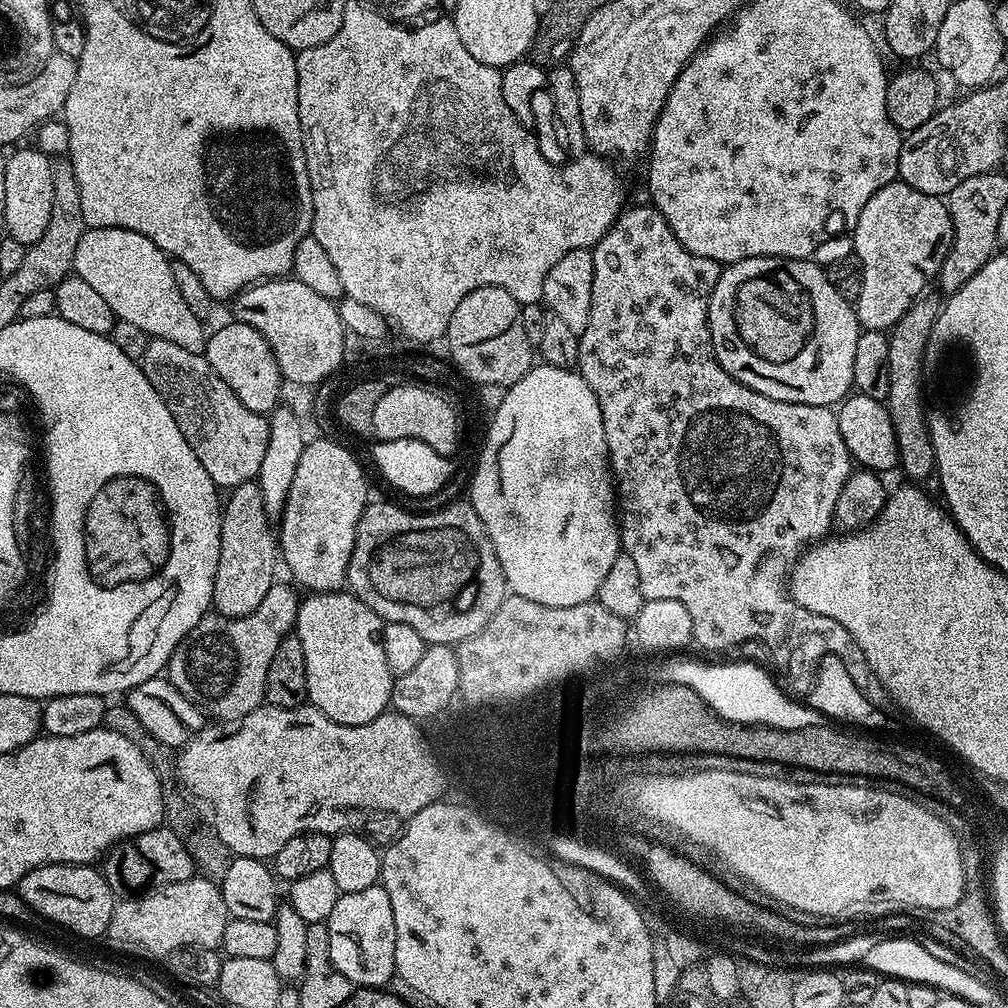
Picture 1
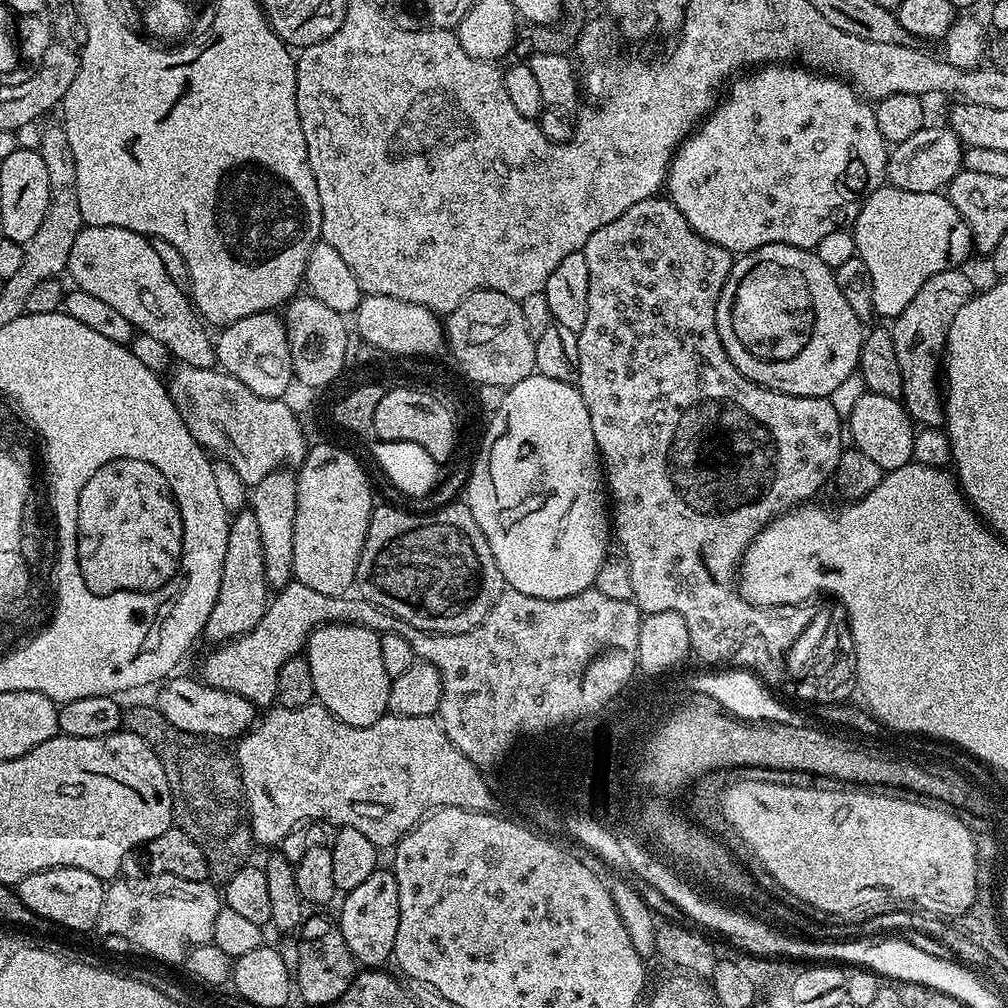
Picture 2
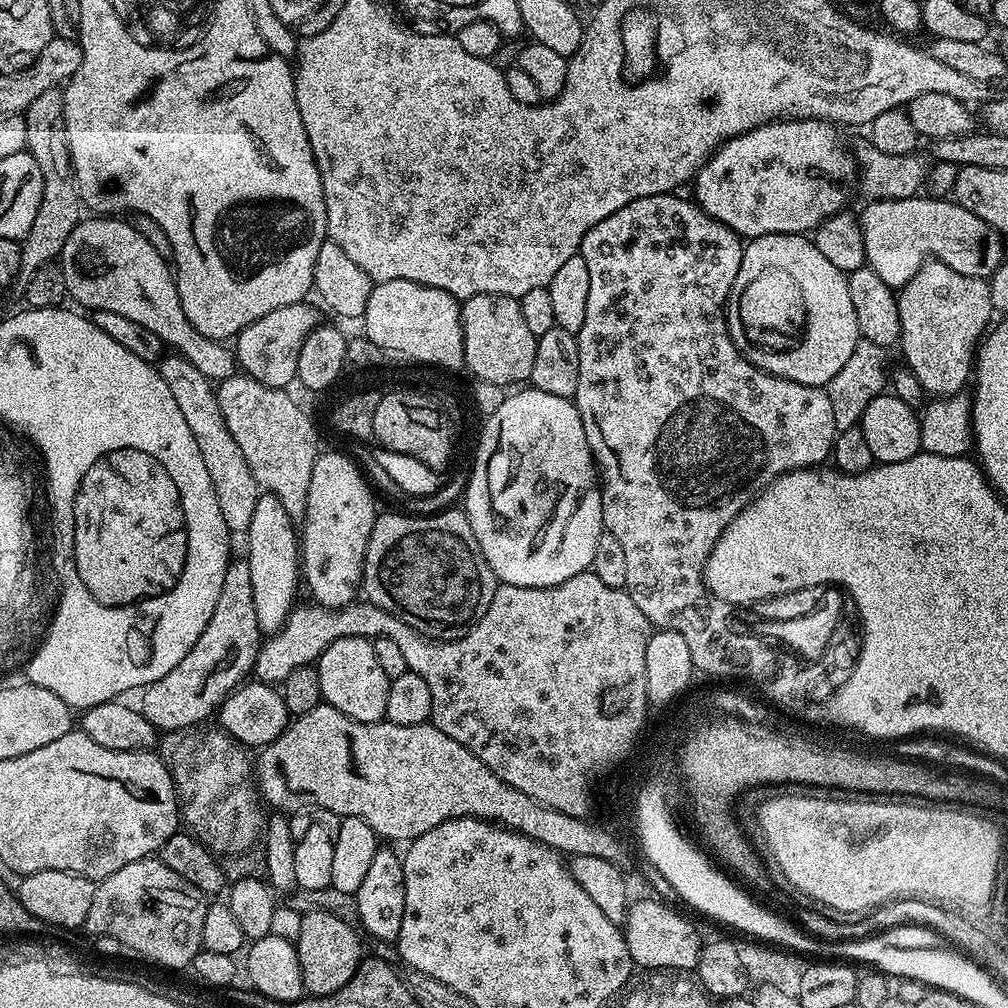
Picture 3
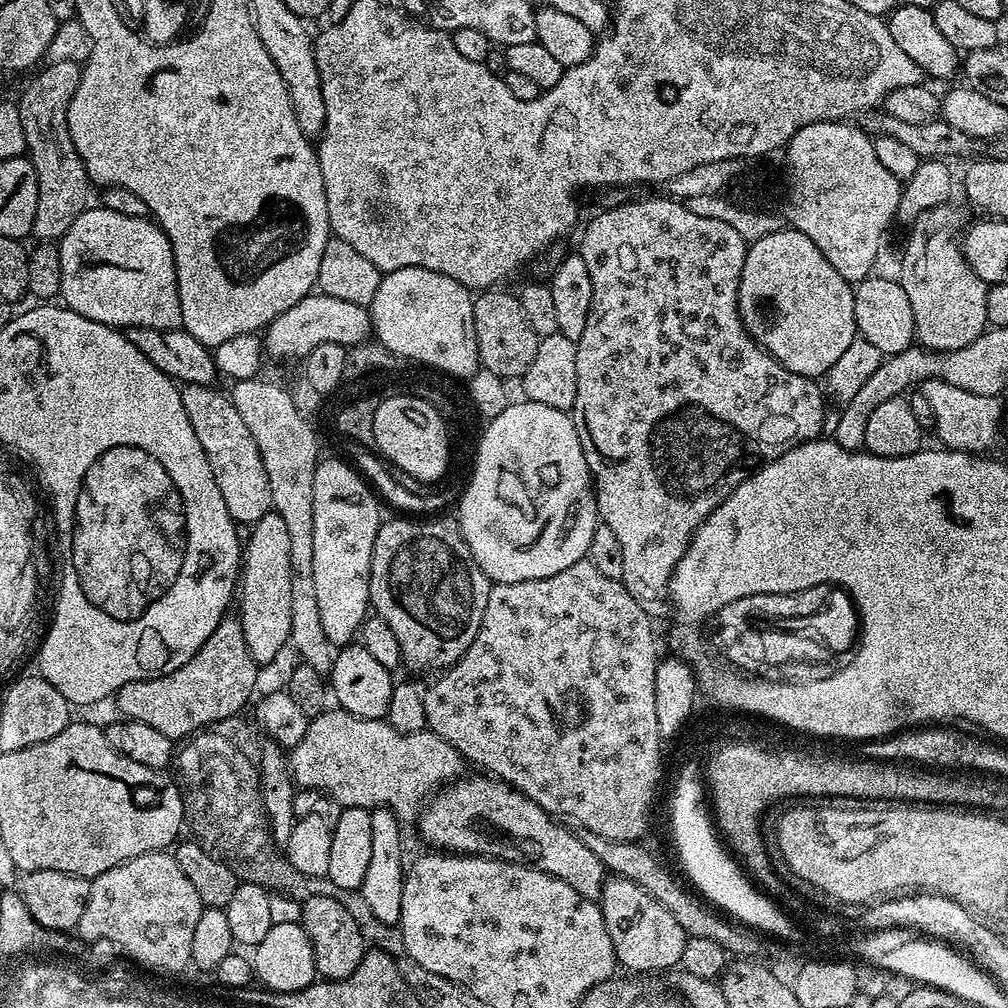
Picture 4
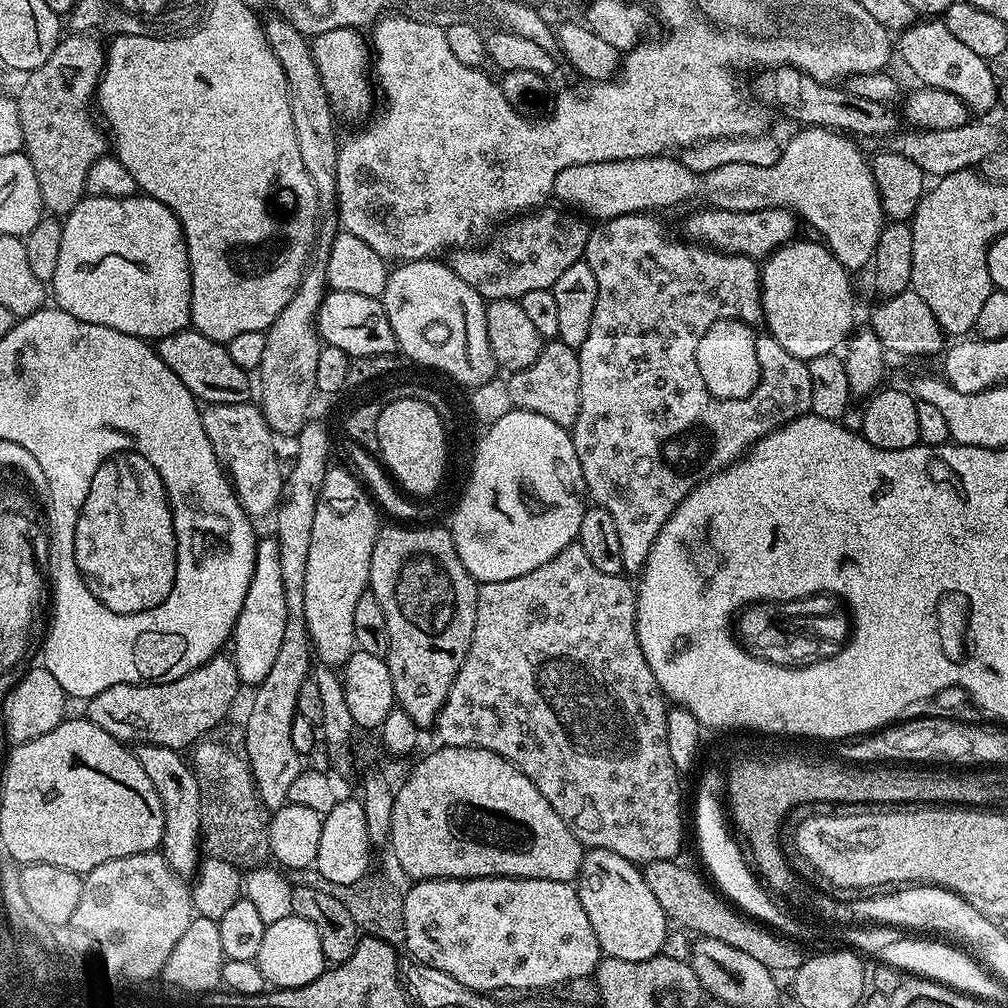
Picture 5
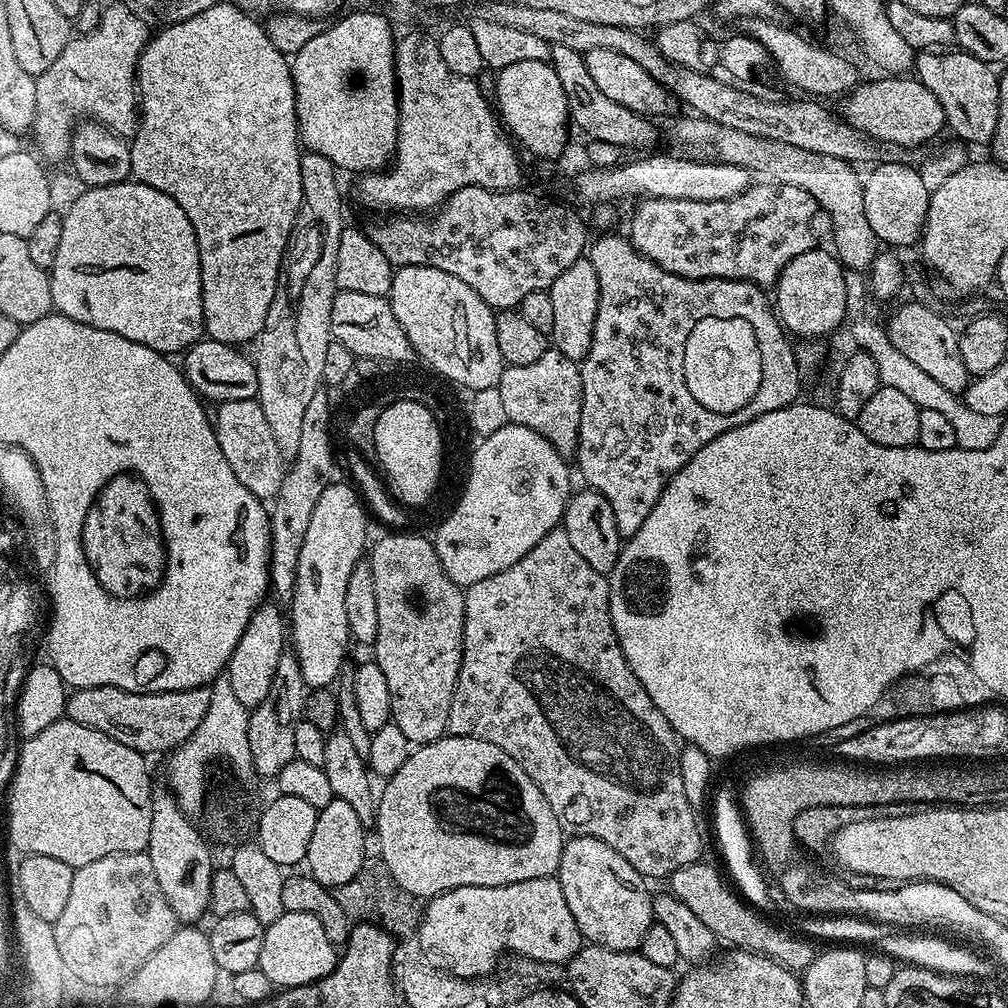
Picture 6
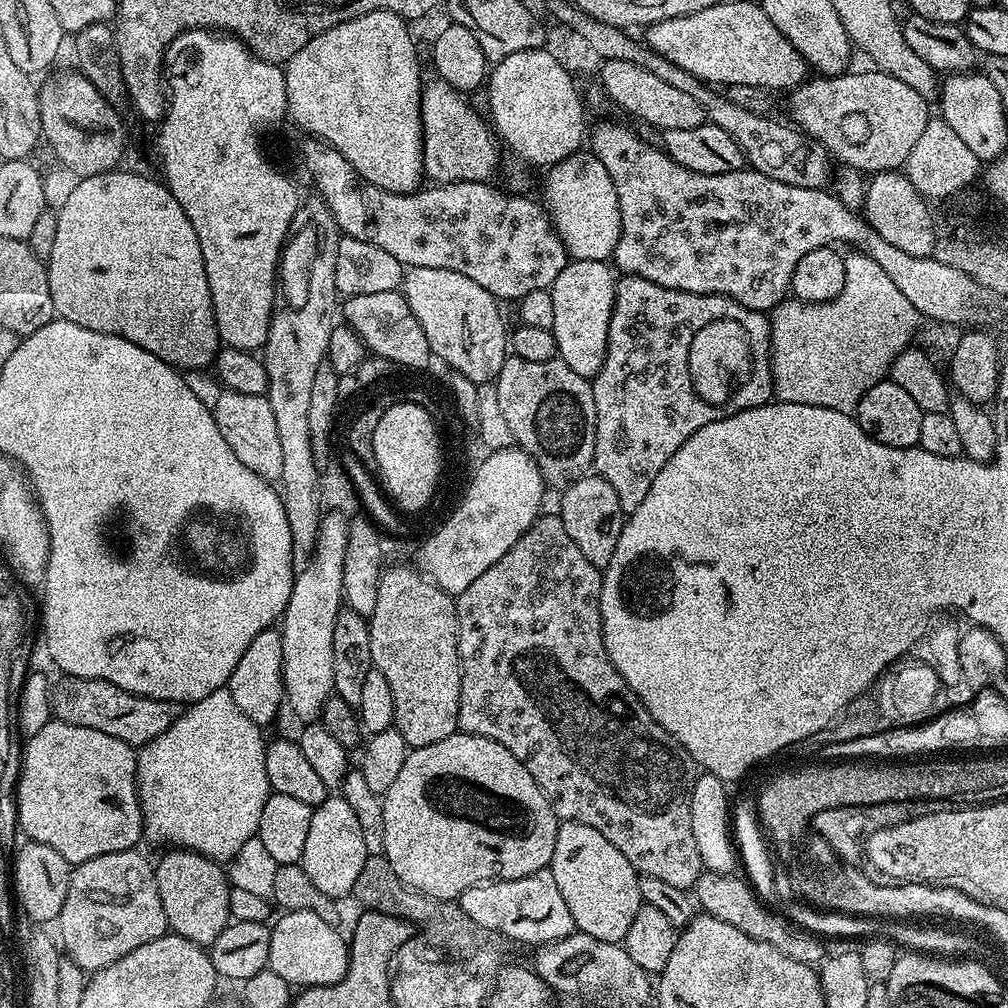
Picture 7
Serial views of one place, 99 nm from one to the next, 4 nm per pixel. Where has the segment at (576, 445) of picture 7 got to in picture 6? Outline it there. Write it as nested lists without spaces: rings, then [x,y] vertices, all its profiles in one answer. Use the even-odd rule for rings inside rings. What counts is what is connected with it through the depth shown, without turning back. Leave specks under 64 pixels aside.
[[[552,346],[538,362],[530,362],[530,366],[507,365],[498,387],[511,423],[542,434],[542,438],[565,458],[571,457],[580,447],[582,378],[577,361],[566,358],[566,354]]]

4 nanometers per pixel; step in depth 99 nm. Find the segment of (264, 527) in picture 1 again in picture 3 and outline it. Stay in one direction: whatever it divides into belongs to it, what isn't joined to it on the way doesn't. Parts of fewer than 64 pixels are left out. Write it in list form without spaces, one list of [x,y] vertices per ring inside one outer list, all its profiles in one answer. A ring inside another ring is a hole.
[[[229,559],[226,578],[222,578],[222,590],[218,593],[218,603],[206,630],[202,630],[198,642],[158,682],[143,689],[142,711],[146,719],[161,733],[192,730],[207,716],[215,717],[221,702],[235,689],[249,679],[256,666],[256,655],[260,652],[262,633],[258,626],[258,613],[254,608],[254,589],[250,583],[250,566],[247,559]]]

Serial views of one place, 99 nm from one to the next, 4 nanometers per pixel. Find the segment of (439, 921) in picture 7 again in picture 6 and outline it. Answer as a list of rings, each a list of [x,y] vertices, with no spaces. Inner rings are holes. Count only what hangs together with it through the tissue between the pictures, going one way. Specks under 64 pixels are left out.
[[[365,859],[358,874],[354,874],[354,878],[350,878],[350,882],[338,886],[334,891],[338,898],[338,906],[342,906],[342,910],[346,910],[346,914],[353,921],[378,926],[389,932],[393,938],[415,937],[422,915],[421,901],[406,890],[402,890],[402,886],[398,886],[398,882],[394,882],[394,874],[390,874],[384,860]]]

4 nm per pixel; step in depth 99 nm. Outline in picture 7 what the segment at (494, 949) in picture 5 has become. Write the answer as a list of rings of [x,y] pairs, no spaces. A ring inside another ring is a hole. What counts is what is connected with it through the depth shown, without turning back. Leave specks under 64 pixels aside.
[[[551,870],[526,874],[526,878],[475,884],[460,895],[458,903],[462,911],[481,928],[500,931],[521,945],[553,944],[555,940],[566,938],[571,932],[577,931],[574,918],[570,918],[570,910],[558,891],[558,882],[554,882]]]

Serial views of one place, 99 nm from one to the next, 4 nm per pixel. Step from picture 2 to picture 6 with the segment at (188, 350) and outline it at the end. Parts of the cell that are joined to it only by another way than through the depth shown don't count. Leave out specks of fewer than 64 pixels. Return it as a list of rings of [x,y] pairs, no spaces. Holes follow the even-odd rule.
[[[132,178],[122,184],[85,187],[83,191],[63,213],[62,243],[50,270],[53,309],[74,322],[122,334],[122,338],[150,346],[155,352],[180,354],[191,348],[205,331],[198,238],[186,210],[170,194]]]

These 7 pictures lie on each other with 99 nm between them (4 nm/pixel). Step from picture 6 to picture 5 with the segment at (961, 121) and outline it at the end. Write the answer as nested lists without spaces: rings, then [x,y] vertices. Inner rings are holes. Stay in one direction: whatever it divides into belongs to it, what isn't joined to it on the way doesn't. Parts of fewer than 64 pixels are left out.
[[[943,19],[918,20],[898,36],[898,52],[904,55],[908,68],[917,76],[925,88],[950,90],[967,106],[969,113],[988,112],[998,104],[998,79],[992,73],[989,61],[967,48],[950,30],[946,30]]]

